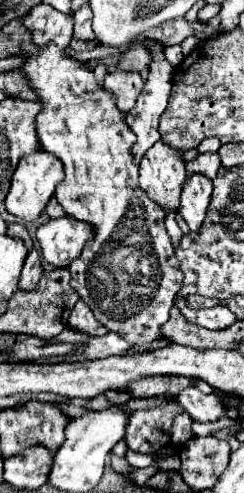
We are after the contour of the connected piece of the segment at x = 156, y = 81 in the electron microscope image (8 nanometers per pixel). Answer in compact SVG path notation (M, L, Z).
M160 46L150 48L150 52L154 54L154 62L150 66L150 78L146 80L146 86L134 110L126 114L126 122L130 122L130 128L138 136L138 146L134 146L134 156L138 156L138 160L160 138L158 120L166 110L174 72L172 64L164 58Z

